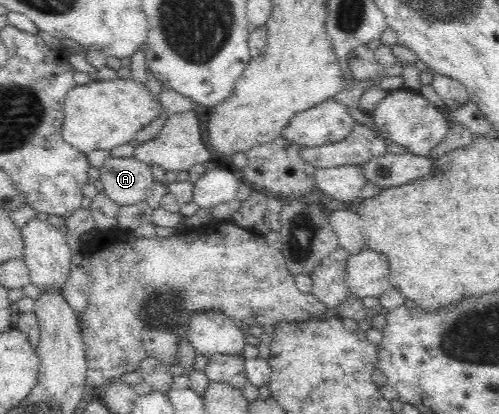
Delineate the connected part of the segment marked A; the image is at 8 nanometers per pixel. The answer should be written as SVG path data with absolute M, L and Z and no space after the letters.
M134 157L105 159L100 168L103 193L119 205L133 205L146 199L147 191L154 184L151 168Z

